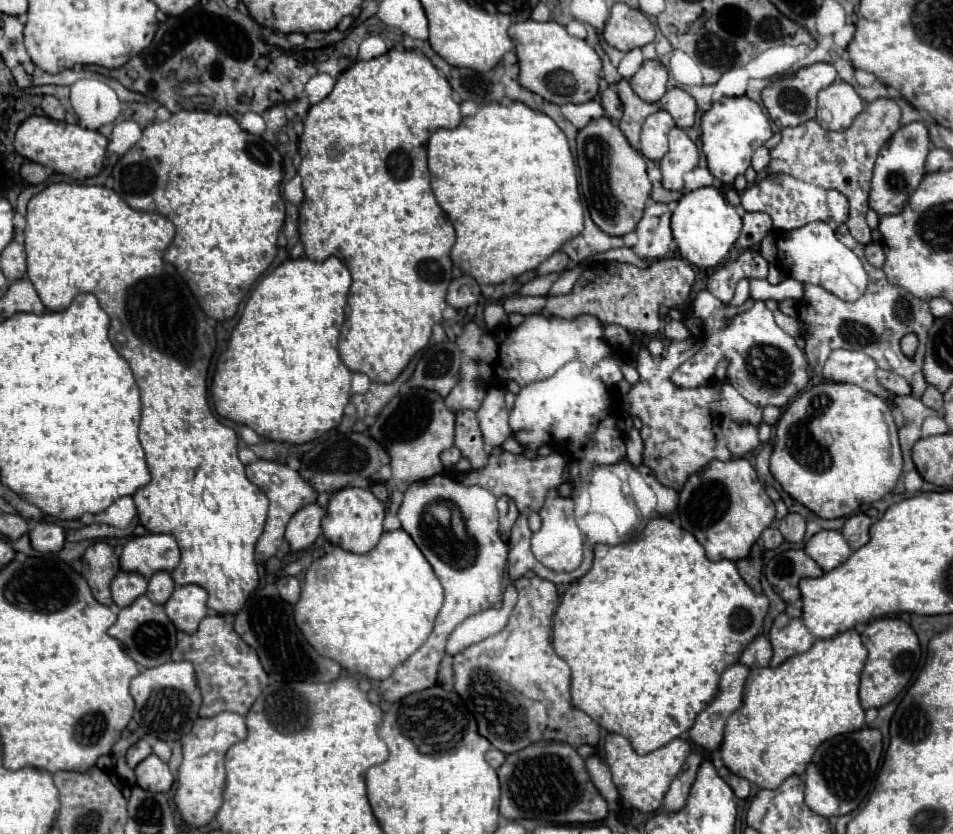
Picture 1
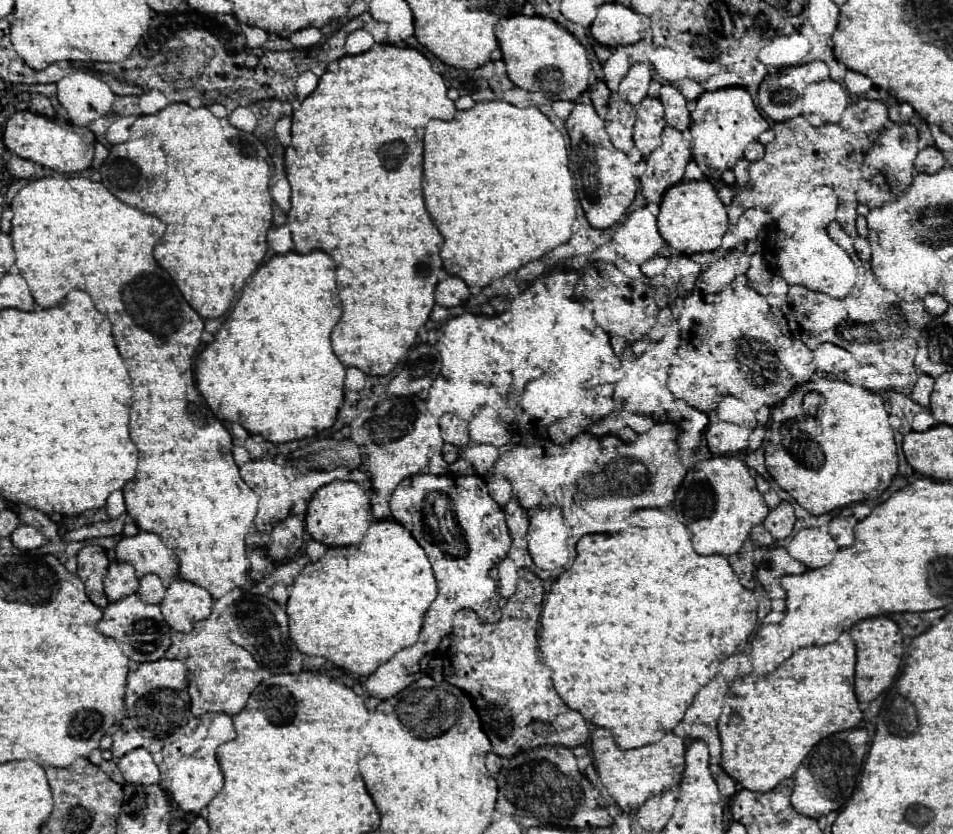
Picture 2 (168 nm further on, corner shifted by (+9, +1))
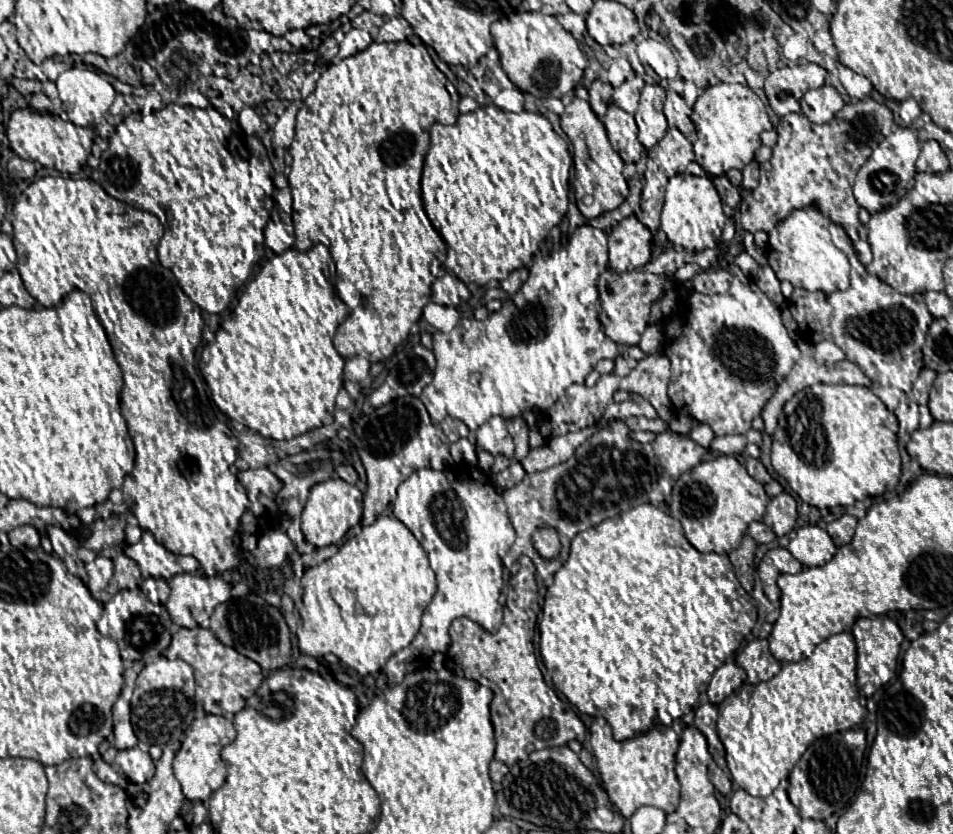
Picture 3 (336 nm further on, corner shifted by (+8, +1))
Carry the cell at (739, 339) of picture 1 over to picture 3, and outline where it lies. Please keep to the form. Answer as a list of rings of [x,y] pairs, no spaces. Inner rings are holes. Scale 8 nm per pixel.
[[[730,264],[730,272],[734,274],[734,280],[724,294],[700,296],[698,292],[692,292],[686,298],[684,308],[680,308],[680,314],[676,314],[676,320],[666,322],[664,326],[668,332],[664,352],[672,364],[668,396],[674,404],[674,410],[708,424],[716,436],[744,434],[752,426],[752,420],[760,416],[766,402],[774,396],[780,380],[800,358],[798,346],[782,326],[780,310],[762,290],[758,290],[750,276],[742,274],[736,264]]]

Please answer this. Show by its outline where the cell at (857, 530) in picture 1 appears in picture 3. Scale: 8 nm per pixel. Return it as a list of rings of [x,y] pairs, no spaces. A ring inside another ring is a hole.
[[[844,514],[840,520],[834,520],[834,522],[830,522],[830,524],[826,526],[826,530],[828,530],[828,534],[832,536],[832,540],[834,540],[836,546],[850,544],[850,540],[852,540],[852,536],[854,536],[854,530],[856,530],[856,522],[858,522],[858,520],[856,520],[854,516]]]

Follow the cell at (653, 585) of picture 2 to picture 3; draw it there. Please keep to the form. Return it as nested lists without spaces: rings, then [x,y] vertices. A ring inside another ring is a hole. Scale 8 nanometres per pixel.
[[[640,504],[616,518],[604,520],[596,528],[588,528],[572,540],[570,556],[564,562],[564,566],[554,574],[554,584],[547,589],[542,606],[542,617],[538,624],[540,630],[540,654],[542,662],[552,678],[552,684],[558,692],[562,692],[582,714],[588,714],[592,718],[602,716],[614,730],[614,740],[622,742],[634,736],[640,736],[648,730],[652,730],[658,722],[670,726],[676,718],[683,714],[690,714],[698,704],[700,696],[706,690],[708,682],[712,680],[712,674],[718,666],[722,666],[728,658],[732,658],[744,638],[750,634],[750,630],[756,624],[756,600],[740,586],[740,582],[734,576],[732,564],[726,554],[702,554],[698,552],[684,536],[682,524],[674,520],[672,516],[664,514],[660,508],[652,504]]]

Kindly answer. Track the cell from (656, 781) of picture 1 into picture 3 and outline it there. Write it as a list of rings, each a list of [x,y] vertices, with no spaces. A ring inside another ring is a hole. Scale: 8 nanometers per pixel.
[[[596,718],[589,727],[589,746],[596,762],[600,778],[612,804],[620,810],[624,818],[630,818],[640,806],[658,806],[666,814],[678,808],[680,784],[674,772],[674,756],[678,752],[680,738],[672,728],[656,726],[650,732],[616,742],[612,738],[612,728],[604,718]]]

